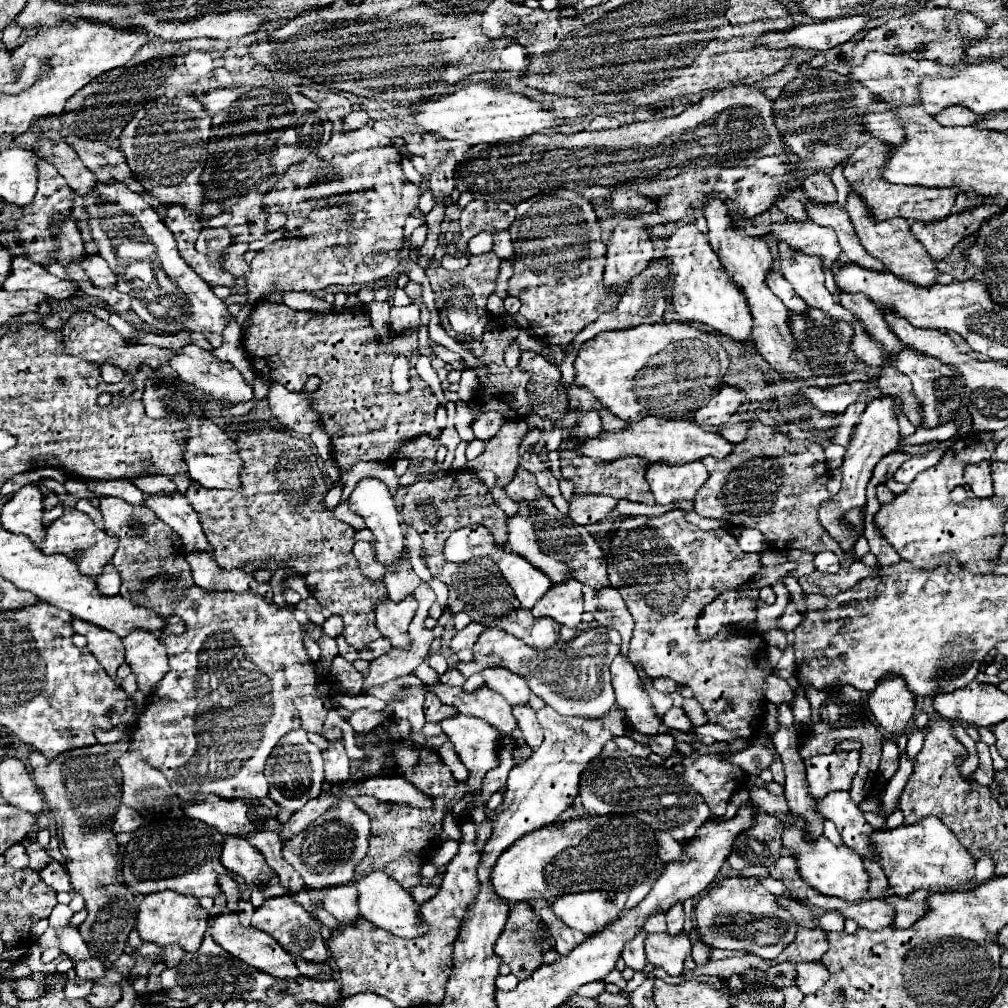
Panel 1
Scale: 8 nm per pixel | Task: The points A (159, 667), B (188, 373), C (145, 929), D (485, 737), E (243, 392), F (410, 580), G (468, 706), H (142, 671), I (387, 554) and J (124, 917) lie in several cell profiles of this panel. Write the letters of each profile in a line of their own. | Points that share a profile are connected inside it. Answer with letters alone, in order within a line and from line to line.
A H
B E
C
D
F
G
I
J

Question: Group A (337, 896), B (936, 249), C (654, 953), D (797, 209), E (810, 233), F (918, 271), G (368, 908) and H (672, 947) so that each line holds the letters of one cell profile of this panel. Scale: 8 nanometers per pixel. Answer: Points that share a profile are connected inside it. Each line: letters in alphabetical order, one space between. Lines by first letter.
A
B
C H
D
E
F
G

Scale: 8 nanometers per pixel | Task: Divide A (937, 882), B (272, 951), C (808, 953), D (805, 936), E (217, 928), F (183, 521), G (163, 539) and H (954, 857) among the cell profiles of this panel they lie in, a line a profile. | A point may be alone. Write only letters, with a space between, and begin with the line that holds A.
A H
B E
C D
F
G

